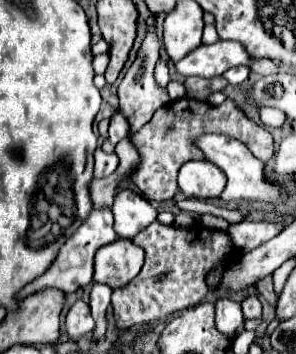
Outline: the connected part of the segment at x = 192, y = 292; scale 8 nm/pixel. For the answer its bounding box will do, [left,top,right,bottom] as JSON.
[112,221,238,329]

